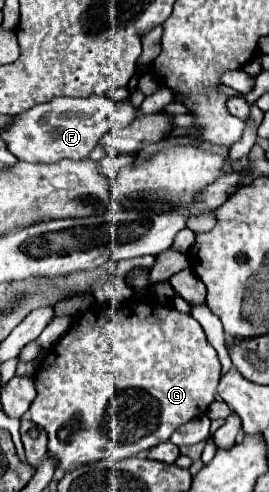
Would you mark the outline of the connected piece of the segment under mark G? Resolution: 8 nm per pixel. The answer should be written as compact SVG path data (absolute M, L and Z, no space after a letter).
M119 304L111 308L85 312L79 320L75 320L67 336L63 336L53 346L53 352L47 352L47 356L41 360L37 370L37 398L29 408L29 416L35 424L47 430L49 434L47 456L57 458L57 468L69 470L73 464L89 464L95 460L123 460L123 458L137 456L143 450L149 450L149 446L157 446L159 442L169 440L169 436L177 426L189 422L191 418L207 414L209 404L215 400L219 378L221 378L221 362L217 358L217 352L209 344L201 324L191 314L179 312L173 306L165 306L165 304Z

